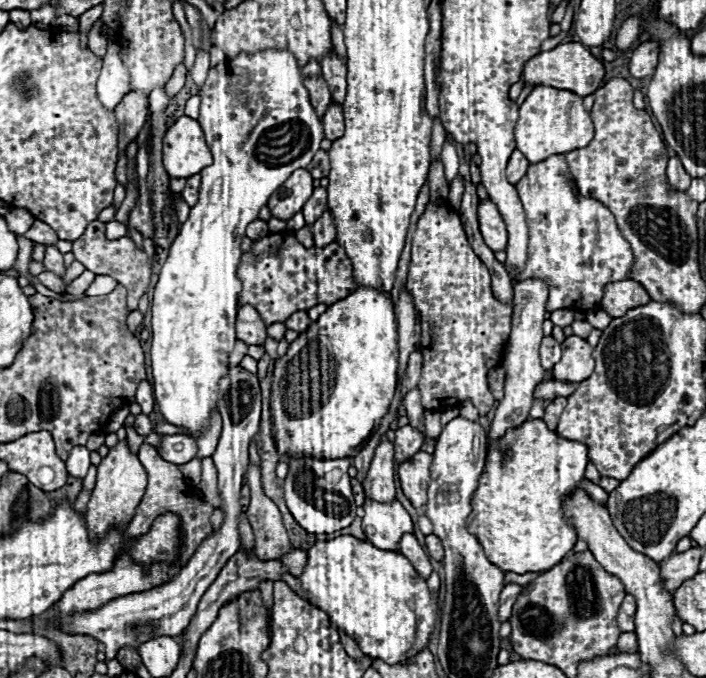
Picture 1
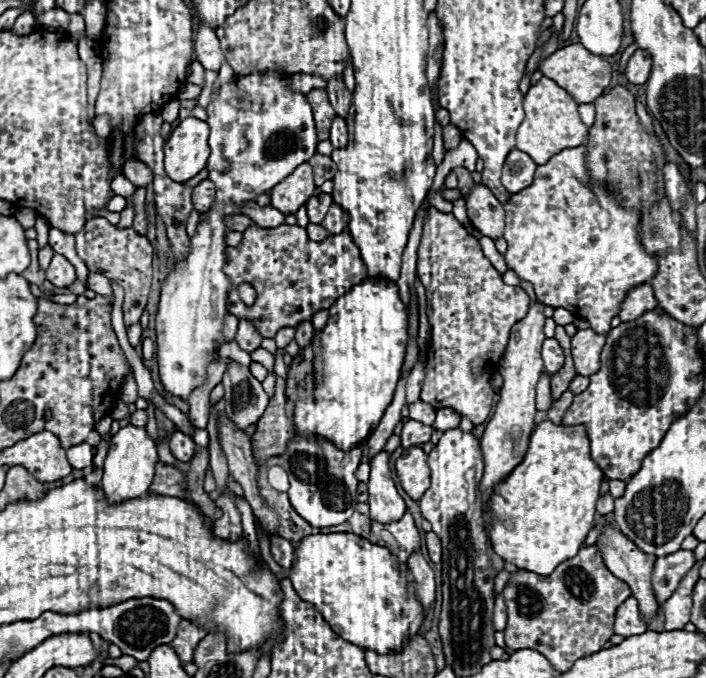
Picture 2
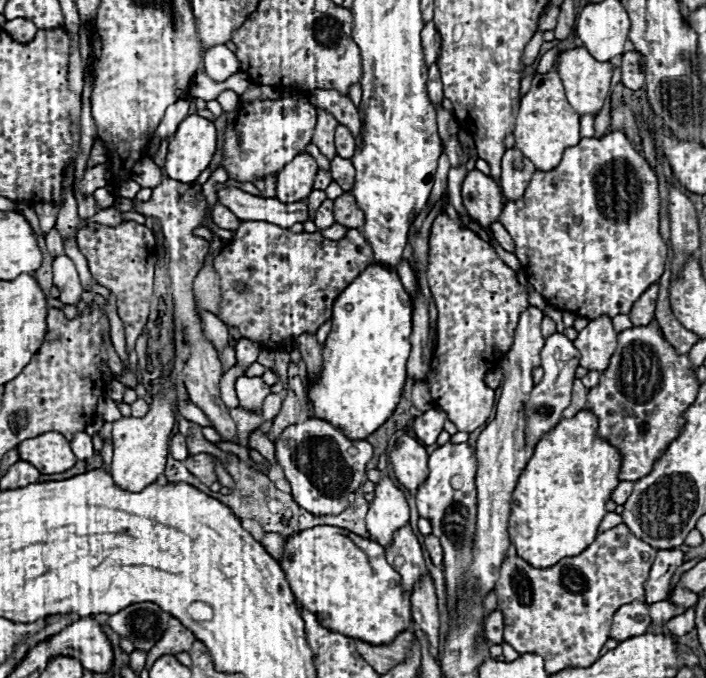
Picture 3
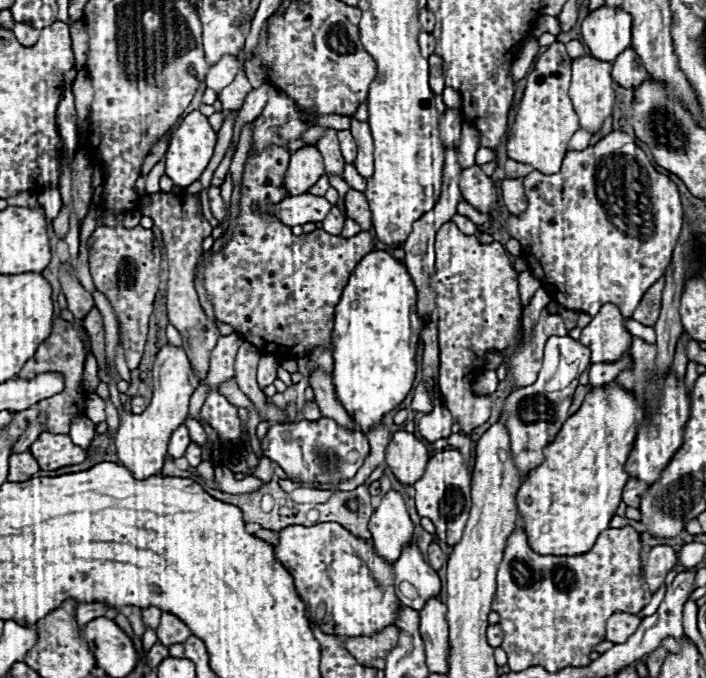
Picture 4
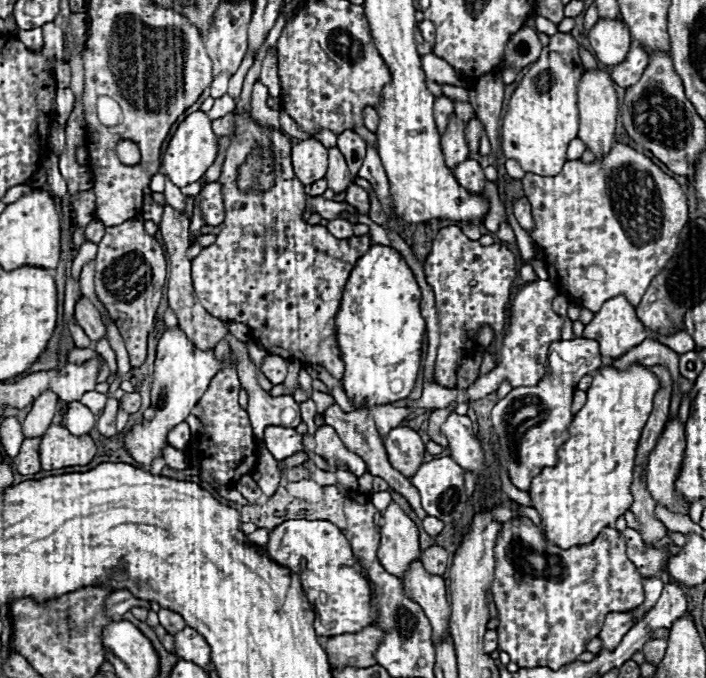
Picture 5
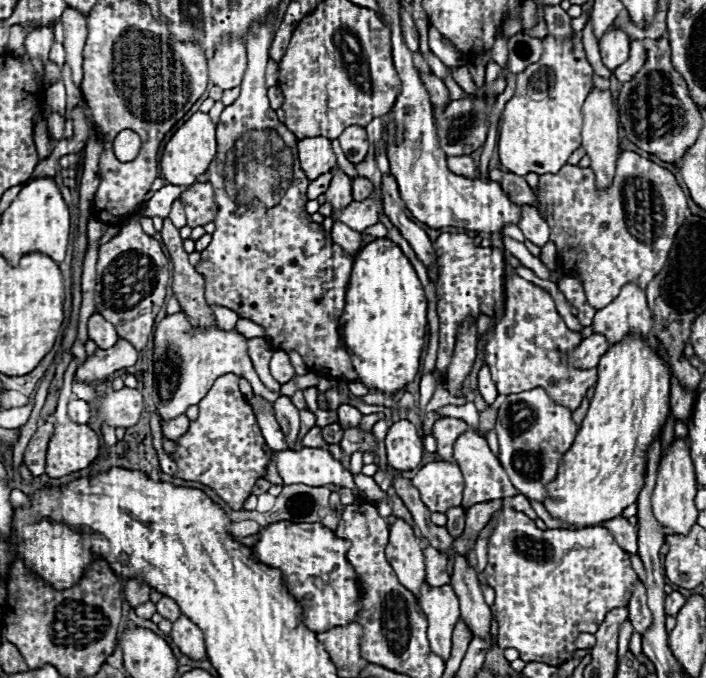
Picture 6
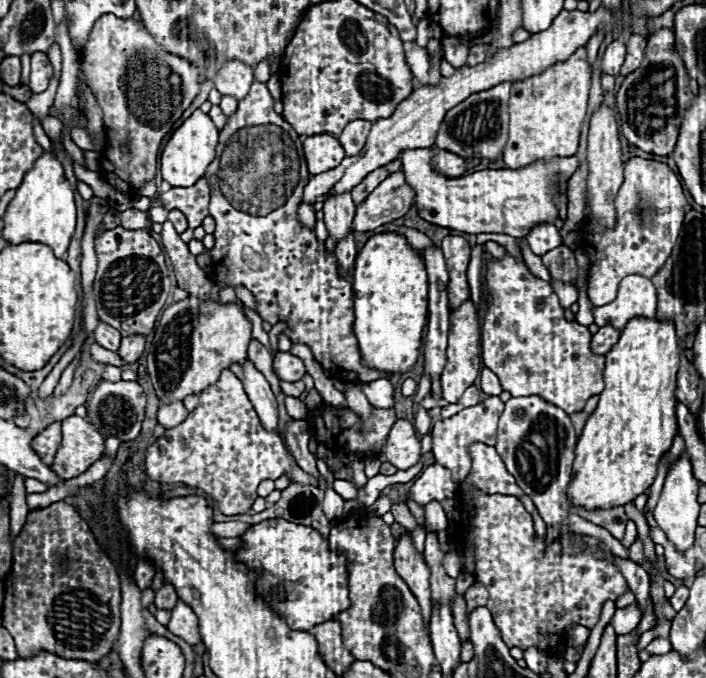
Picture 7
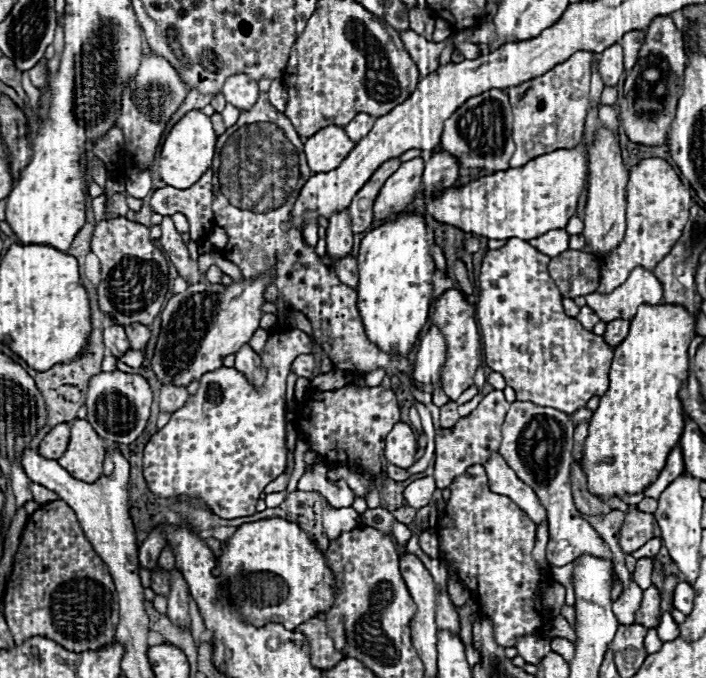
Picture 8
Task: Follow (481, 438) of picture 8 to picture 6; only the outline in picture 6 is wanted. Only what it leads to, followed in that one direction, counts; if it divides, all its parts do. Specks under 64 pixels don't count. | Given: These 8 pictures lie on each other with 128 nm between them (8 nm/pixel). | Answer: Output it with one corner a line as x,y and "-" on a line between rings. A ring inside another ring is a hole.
486,408
480,414
480,430
494,430
494,420
496,420
496,410
-
448,418
448,420
438,420
434,424
434,432
432,436
438,442
438,456
442,460
452,460
452,446
454,440
460,436
460,432
464,432
466,428
470,428
466,422
458,420
458,418

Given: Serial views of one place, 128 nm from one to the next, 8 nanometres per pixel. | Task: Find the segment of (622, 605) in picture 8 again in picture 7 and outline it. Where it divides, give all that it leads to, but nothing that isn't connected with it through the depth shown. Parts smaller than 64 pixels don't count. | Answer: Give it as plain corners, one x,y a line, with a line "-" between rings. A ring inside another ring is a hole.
634,604
630,608
616,610
616,614
612,618
616,634
630,634
638,626
638,622
640,622
640,612
638,612
638,608
634,608

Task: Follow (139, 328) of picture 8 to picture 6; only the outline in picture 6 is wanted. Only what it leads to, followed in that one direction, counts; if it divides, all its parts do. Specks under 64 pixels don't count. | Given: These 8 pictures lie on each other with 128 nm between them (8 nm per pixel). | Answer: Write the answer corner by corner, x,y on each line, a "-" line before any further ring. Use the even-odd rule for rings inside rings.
120,338
114,348
108,348
108,350
98,348
92,356
88,356
86,362
78,366
72,380
82,382
82,384
102,382
108,376
112,376
116,370
134,366
136,360
138,360
138,352
134,350
134,346

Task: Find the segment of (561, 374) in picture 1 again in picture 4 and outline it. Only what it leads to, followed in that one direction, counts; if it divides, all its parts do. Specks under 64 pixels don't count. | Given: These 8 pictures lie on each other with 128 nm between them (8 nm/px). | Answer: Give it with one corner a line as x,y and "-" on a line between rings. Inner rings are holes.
604,304
600,308
600,312
592,318
592,322
582,328
582,336
580,342
586,344
586,348
590,348
590,362
598,364
598,362
616,362
622,358
622,348
630,346
630,332
624,328
624,316
618,312
618,306
614,304

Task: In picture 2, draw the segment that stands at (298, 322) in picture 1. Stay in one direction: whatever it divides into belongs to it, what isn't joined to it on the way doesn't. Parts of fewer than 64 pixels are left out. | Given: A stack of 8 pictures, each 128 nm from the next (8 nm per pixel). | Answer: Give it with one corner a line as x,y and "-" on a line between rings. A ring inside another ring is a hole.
300,322
296,326
296,342
298,342
300,348
304,348
306,344
310,344
312,336
314,336
314,326
310,322

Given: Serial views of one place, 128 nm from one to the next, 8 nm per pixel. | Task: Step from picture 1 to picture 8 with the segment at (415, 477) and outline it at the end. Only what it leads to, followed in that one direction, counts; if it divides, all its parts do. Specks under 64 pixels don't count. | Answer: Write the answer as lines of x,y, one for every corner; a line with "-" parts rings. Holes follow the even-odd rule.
404,422
394,424
386,438
386,460
398,468
410,468
414,464
416,448
418,444
414,430

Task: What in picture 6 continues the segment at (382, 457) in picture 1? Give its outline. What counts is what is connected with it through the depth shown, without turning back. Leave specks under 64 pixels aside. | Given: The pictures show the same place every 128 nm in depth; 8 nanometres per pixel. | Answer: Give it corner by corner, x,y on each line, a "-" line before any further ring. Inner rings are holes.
396,518
390,526
386,558
390,560
390,566
394,568
402,586
406,586
412,594
418,594
426,578
424,556
420,548
420,538
402,518

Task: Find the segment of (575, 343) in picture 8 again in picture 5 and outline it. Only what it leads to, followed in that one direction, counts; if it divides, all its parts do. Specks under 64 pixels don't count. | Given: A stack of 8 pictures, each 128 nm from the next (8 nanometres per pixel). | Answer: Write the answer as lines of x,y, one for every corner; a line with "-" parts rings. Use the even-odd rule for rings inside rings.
536,280
532,284
524,284
518,288
514,302
512,302
512,318
506,336
502,338
500,354
498,354
498,368
492,372
480,376
468,390
458,390
454,392
458,398
454,402
470,402
479,400
492,392
496,392
502,380
508,380
512,388
516,386
534,386
542,380
546,374
546,352
550,346
550,340
560,340
564,318
558,316
552,310
552,298
558,294
558,288
550,284
550,280

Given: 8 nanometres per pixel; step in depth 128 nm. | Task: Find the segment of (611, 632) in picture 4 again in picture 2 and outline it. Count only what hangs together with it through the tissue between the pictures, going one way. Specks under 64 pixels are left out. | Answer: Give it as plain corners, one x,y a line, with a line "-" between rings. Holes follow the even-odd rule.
628,598
628,600
618,608
614,632
620,634
620,636
624,636
624,638
630,638
630,636
636,636
636,634
646,632
646,626
642,624
642,618
640,618
638,602
636,602
634,598

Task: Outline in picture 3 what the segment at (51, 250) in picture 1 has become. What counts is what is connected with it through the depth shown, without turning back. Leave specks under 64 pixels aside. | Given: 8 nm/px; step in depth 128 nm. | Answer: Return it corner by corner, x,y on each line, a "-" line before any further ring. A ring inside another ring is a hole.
56,256
54,262
52,262
52,280
54,280
54,286
60,288
60,300
64,304
76,304
80,300
80,294
84,292
82,284
80,284
80,278
78,278
78,272
74,268
74,262
68,258
68,256

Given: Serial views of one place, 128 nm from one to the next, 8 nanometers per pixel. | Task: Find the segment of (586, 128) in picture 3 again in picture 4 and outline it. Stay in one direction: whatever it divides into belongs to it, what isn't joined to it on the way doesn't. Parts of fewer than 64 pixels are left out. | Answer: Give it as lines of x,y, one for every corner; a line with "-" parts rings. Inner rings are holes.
578,130
572,140
570,140
570,150
582,150
590,142
590,132
588,130

